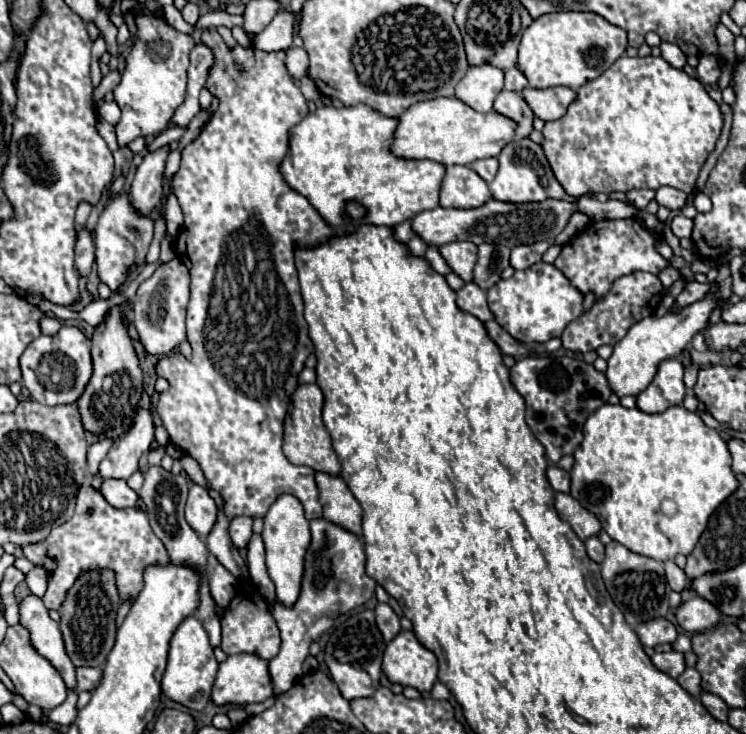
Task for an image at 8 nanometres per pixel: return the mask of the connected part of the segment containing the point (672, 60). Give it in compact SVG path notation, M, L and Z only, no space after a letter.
M662 41L660 43L660 49L662 49L662 57L676 69L684 69L686 67L686 55L680 51L680 47L676 43L668 43L668 41Z

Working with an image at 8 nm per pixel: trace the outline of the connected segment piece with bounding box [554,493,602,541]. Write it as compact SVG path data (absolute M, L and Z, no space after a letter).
M556 493L554 505L556 505L558 515L574 529L574 533L582 541L586 541L592 535L598 535L598 531L602 529L600 521L590 511L586 511L572 495L568 495L568 493Z

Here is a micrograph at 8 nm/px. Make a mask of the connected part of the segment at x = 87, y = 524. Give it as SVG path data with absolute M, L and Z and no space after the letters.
M84 483L80 487L76 495L74 515L62 527L56 527L42 543L22 545L22 551L26 559L36 567L44 567L46 563L54 565L54 569L48 575L48 589L42 597L44 605L54 611L60 611L62 603L66 601L66 591L70 591L76 579L80 579L86 571L114 571L120 599L132 603L138 597L138 591L142 591L144 569L148 565L170 563L170 557L164 551L162 541L154 535L152 527L148 525L146 511L136 507L110 507L110 503L102 499L102 493L94 491L90 483Z

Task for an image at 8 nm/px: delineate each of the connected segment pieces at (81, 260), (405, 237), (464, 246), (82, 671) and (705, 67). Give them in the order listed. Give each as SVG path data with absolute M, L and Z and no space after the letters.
M82 227L82 231L78 231L78 241L74 251L76 251L76 269L80 275L86 277L94 265L94 237L90 229Z
M404 221L404 223L396 225L396 227L392 229L392 235L394 235L394 239L396 239L398 243L408 243L408 241L414 237L412 227L410 227L410 221Z
M470 241L446 243L440 247L440 255L446 259L448 267L464 279L464 283L472 281L472 269L476 263L476 245Z
M78 667L76 669L76 687L74 691L76 693L82 693L82 691L92 691L96 689L96 685L100 683L102 679L102 669L94 669L94 667Z
M710 55L700 57L700 63L698 63L696 71L698 71L700 79L702 79L706 85L714 85L714 83L718 81L720 73L722 73L722 71L720 71L720 67L718 67L716 57L710 57Z

